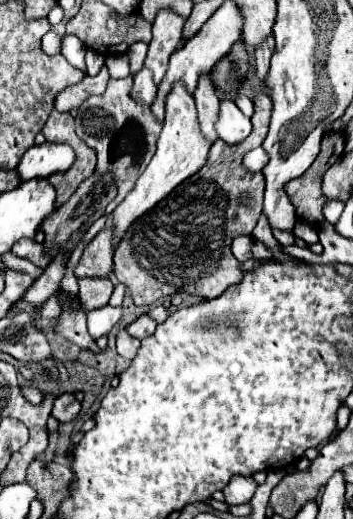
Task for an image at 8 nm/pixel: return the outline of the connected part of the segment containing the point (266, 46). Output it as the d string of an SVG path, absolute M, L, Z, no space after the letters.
M269 35L269 37L267 37L267 41L263 43L263 47L257 47L257 49L255 49L257 75L259 75L259 79L263 79L263 81L265 81L267 71L269 71L269 61L271 61L273 49L275 49L275 39L273 39L273 35Z

